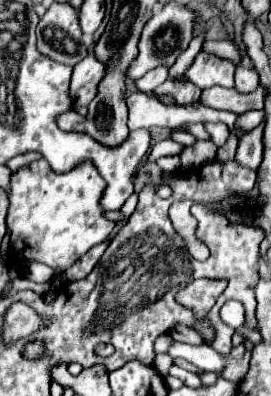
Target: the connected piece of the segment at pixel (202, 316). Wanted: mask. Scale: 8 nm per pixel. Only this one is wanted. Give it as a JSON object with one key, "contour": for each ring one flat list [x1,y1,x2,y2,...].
{"contour":[[198,278,198,280,192,280,186,288,182,288,178,294,176,294,176,300,190,308,194,312,194,316,198,318,198,328,202,338,206,340,206,344,210,344,212,340,212,328,210,324,206,322,206,314,208,310,214,306,216,298,222,294,222,290,226,288,226,282,224,280,208,280,208,278]]}

